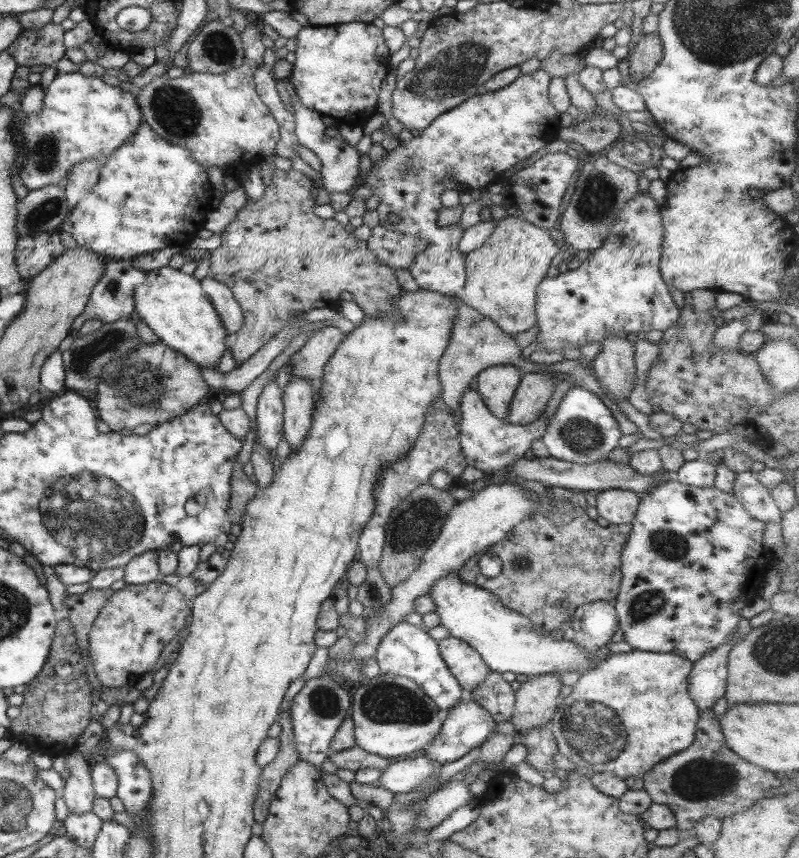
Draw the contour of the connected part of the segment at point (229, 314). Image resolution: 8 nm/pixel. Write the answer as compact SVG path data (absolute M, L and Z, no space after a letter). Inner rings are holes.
M210 275L201 281L201 285L218 311L228 338L233 339L243 323L241 307L236 302L233 292L229 286L214 280Z

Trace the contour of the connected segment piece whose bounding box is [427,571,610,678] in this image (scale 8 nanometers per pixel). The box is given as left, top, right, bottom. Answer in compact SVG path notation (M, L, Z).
M450 571L440 577L430 587L427 595L434 601L435 613L440 617L442 626L446 627L449 636L467 642L480 653L483 661L490 667L491 672L502 675L512 672L540 676L540 674L559 674L570 671L583 673L594 668L610 651L603 646L597 656L585 654L582 645L566 639L555 640L550 634L544 633L531 624L530 619L506 608L497 596L479 586L466 584L459 571Z

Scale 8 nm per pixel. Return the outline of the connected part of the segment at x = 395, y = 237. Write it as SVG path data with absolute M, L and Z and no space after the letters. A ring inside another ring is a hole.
M379 225L372 229L367 241L370 251L385 266L400 270L410 270L418 252L426 250L426 241L414 235L396 233L390 225Z

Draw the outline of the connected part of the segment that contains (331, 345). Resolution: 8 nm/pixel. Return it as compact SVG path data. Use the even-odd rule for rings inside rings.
M328 324L325 328L314 330L306 344L289 361L294 366L291 376L308 379L315 390L316 400L321 393L324 367L344 338L346 336L338 328Z

